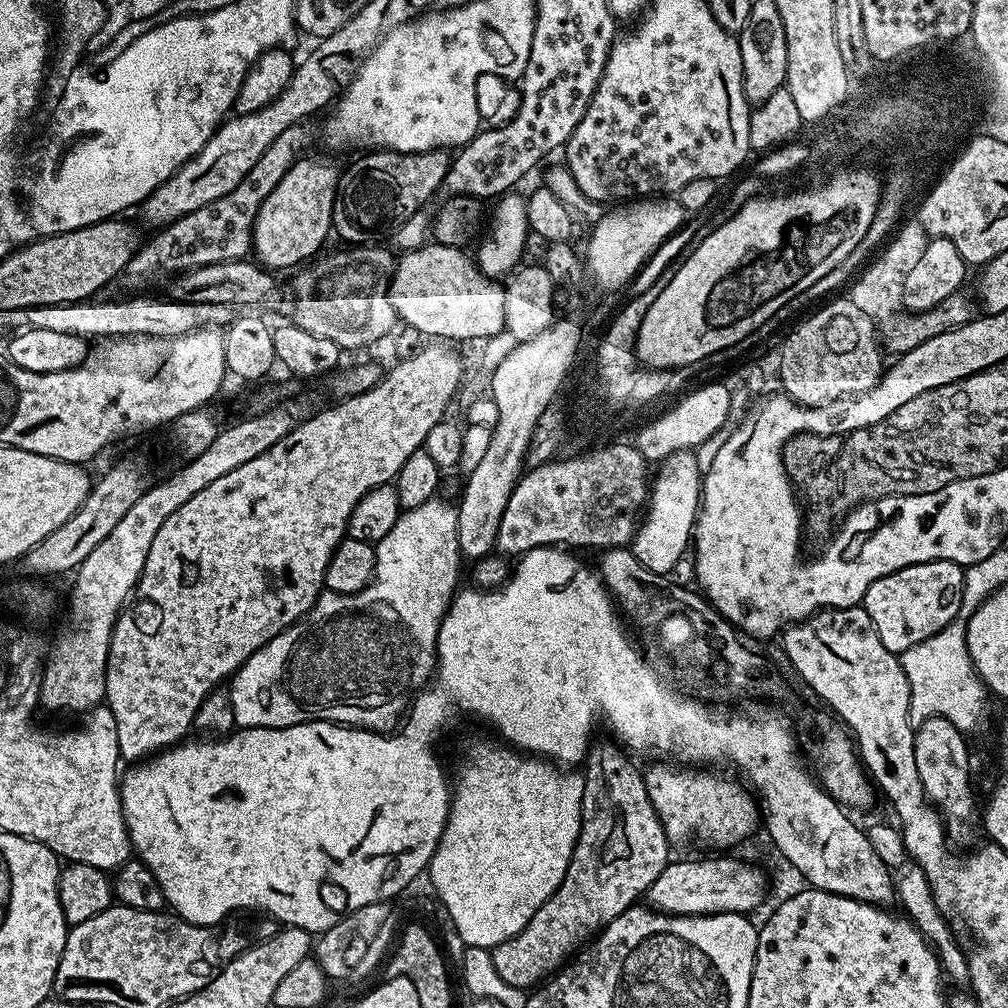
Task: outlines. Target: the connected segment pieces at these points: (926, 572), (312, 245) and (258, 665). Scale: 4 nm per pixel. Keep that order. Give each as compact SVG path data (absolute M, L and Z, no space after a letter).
M931 560L928 564L911 564L909 568L903 568L892 572L889 576L882 576L868 587L862 601L862 606L870 614L872 625L878 630L878 638L882 638L882 646L886 650L903 654L907 648L938 634L953 620L961 615L960 604L965 603L963 596L965 569L959 564L949 560Z
M301 158L292 165L292 169L278 182L274 190L270 192L270 196L262 202L262 206L258 210L257 218L252 228L251 251L254 255L256 254L257 257L255 256L255 259L265 269L277 270L276 268L292 267L292 269L295 269L297 267L295 264L299 260L304 260L303 262L311 261L317 255L315 252L323 246L328 232L330 236L333 231L332 207L336 197L338 168L335 168L328 160L308 159Z
M433 498L422 506L401 511L390 534L386 534L386 538L382 538L374 545L374 575L362 591L349 594L321 591L320 597L316 599L314 606L303 620L298 620L284 632L279 632L269 644L262 645L249 660L245 660L236 669L230 680L230 685L232 684L230 695L233 714L236 715L236 722L240 728L289 728L307 720L331 720L332 723L341 726L384 730L387 729L387 724L395 718L396 712L403 710L404 696L410 695L409 697L411 697L413 693L427 685L424 683L431 676L433 679L434 669L437 667L436 635L440 629L440 621L443 620L444 613L447 612L448 605L451 604L453 595L457 591L456 571L459 570L460 563L462 563L460 543L456 541L456 508L440 499Z

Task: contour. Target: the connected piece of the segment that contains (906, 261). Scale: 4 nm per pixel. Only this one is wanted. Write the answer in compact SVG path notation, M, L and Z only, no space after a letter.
M911 218L902 226L903 224L881 251L883 254L880 260L877 263L874 261L869 263L870 268L858 281L856 281L857 279L853 281L855 284L851 292L848 293L851 304L876 322L887 320L903 307L904 278L919 263L930 239L924 230L924 226L917 218Z

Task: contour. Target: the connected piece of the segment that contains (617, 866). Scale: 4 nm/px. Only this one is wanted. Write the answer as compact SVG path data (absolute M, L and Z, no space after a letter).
M599 742L593 743L588 749L586 757L586 765L588 769L582 772L584 778L584 789L582 790L582 802L580 803L580 836L576 840L576 848L572 851L572 861L570 866L566 870L564 875L564 881L560 883L560 891L555 892L551 898L543 904L538 911L534 914L534 918L530 918L530 922L526 925L518 935L514 938L510 938L506 942L502 942L498 947L491 949L492 958L494 962L494 968L496 968L500 978L504 982L508 983L511 987L518 987L525 990L532 990L537 987L541 982L547 981L549 977L560 971L565 967L577 955L578 950L583 949L585 945L589 943L597 934L604 931L610 922L614 922L614 918L618 918L625 910L633 907L637 903L636 900L647 893L648 888L658 878L658 874L662 874L662 870L669 864L670 845L666 834L664 833L664 827L662 822L658 818L658 814L652 809L652 803L648 801L647 795L644 791L644 778L643 775L627 760L629 757L622 751L621 745L616 742L612 744L599 744Z

